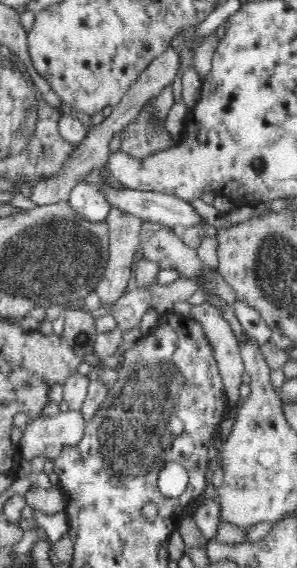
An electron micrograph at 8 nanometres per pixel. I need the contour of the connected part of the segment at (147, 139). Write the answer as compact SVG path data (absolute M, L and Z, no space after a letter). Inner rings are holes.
M152 99L138 113L138 117L120 131L119 149L136 159L148 157L176 145L176 142L172 143L173 139L165 127L154 119L154 107L152 106L154 102L155 99Z

